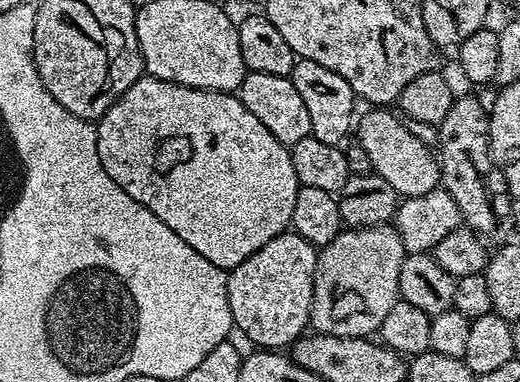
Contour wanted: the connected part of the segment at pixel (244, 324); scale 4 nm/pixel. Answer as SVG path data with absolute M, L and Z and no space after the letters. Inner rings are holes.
M293 229L272 237L272 241L256 249L252 257L229 268L226 288L235 328L239 332L242 330L254 342L255 348L289 348L310 327L314 271L317 268L318 251Z

